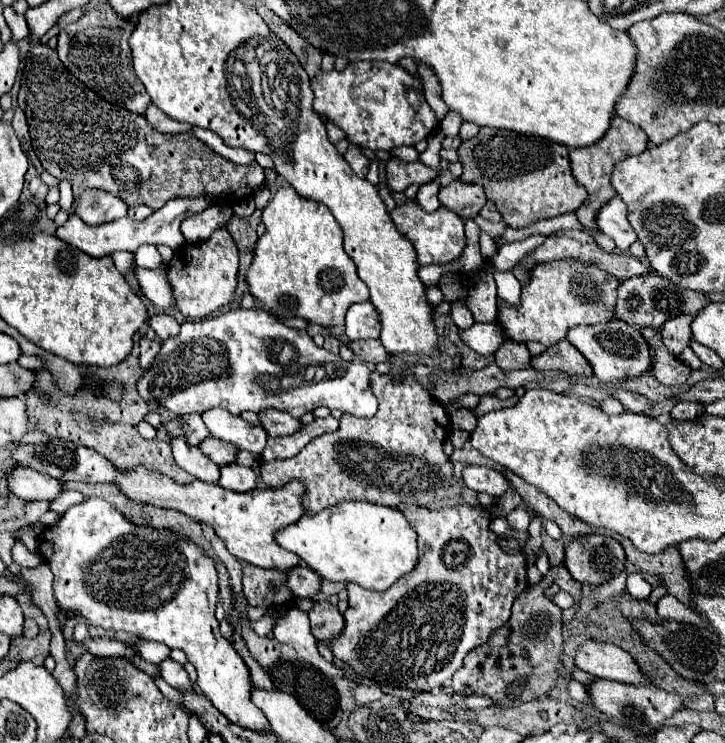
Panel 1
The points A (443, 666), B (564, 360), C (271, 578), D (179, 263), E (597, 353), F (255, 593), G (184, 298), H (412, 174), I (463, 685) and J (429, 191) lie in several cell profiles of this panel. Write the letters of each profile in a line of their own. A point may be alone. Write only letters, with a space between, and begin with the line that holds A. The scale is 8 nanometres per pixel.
A
B
C F
D G
E
H
I
J

